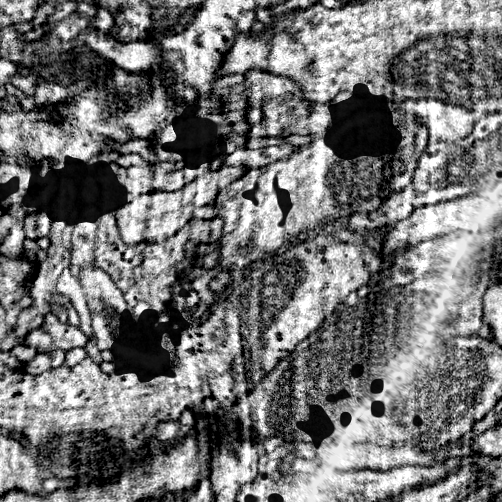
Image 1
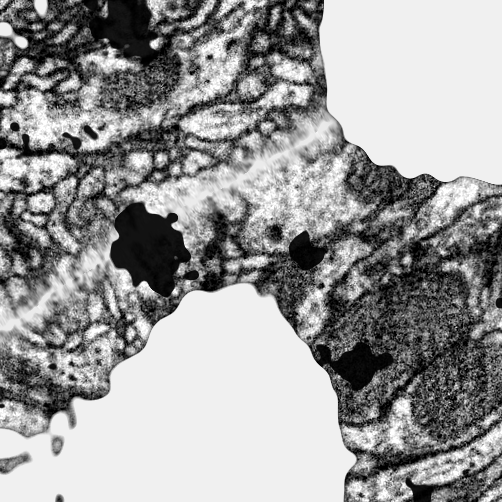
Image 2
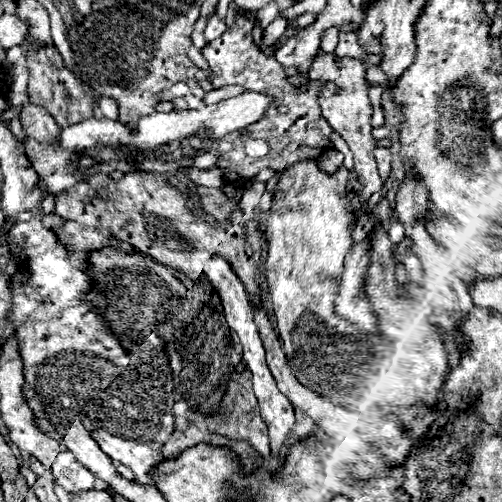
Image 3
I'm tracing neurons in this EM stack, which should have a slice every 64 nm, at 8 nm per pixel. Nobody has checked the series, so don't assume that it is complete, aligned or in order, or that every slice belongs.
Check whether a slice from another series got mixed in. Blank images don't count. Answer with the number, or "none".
none

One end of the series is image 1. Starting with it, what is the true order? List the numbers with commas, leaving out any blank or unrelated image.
1, 2, 3

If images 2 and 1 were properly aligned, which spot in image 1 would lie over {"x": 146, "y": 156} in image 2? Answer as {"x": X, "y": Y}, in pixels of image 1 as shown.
{"x": 138, "y": 173}

